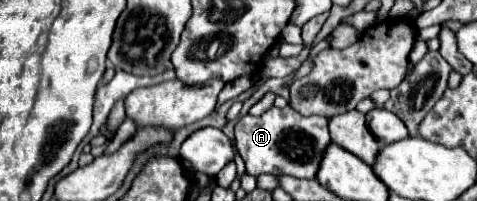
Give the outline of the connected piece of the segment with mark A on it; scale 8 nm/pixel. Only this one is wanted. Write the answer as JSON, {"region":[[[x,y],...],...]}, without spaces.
{"region":[[[290,106],[270,108],[262,116],[242,116],[236,124],[234,144],[246,162],[246,172],[252,176],[286,174],[294,178],[316,178],[320,158],[330,144],[328,120],[324,116],[302,116]]]}

